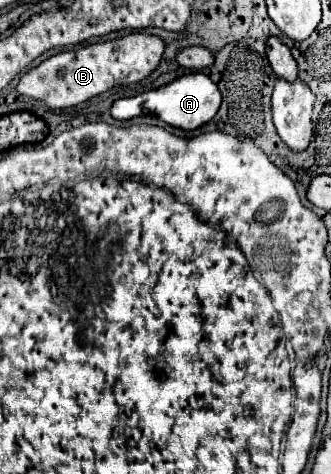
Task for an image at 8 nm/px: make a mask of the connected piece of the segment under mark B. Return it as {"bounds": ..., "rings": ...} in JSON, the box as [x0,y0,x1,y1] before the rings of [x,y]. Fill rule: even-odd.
{"bounds":[16,33,164,109],"rings":[[[130,33],[114,41],[102,41],[80,49],[70,49],[52,55],[46,61],[42,61],[38,67],[26,71],[20,77],[16,91],[24,97],[46,103],[50,109],[74,107],[82,101],[88,101],[90,97],[108,91],[118,83],[130,85],[142,81],[158,67],[162,51],[164,51],[164,41],[156,35],[146,35],[146,33]]]}

